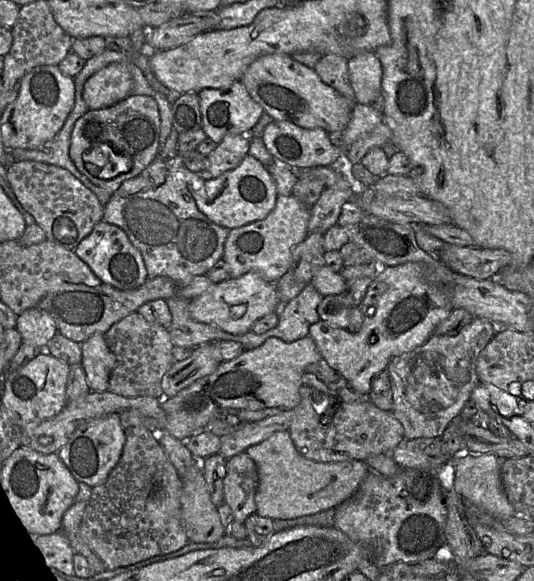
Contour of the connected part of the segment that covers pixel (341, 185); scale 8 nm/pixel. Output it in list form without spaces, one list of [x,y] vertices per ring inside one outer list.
[[[346,154],[337,161],[340,164],[340,173],[344,179],[335,186],[325,187],[315,205],[310,209],[308,234],[319,232],[325,234],[337,224],[342,205],[353,198],[351,164]]]

